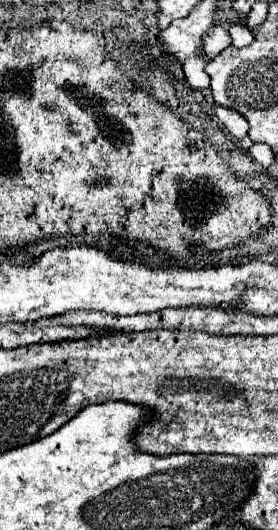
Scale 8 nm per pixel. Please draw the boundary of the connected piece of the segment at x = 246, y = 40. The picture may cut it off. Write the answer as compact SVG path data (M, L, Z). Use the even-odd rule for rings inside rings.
M234 25L228 31L232 38L232 46L234 47L242 48L248 46L254 40L252 33L247 27Z

